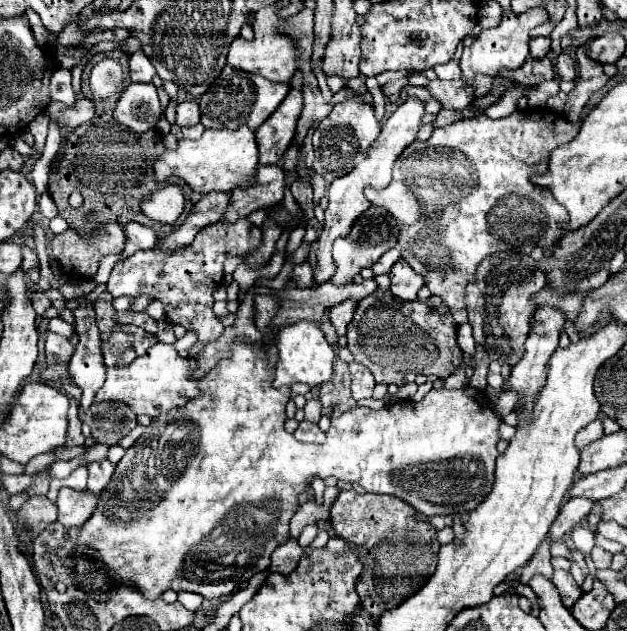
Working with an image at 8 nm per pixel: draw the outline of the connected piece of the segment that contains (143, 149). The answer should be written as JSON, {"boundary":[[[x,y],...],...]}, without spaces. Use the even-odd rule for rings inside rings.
{"boundary":[[[92,99],[96,106],[96,116],[74,128],[68,136],[68,140],[64,142],[64,152],[62,152],[62,160],[52,168],[50,172],[50,182],[48,182],[48,194],[52,196],[52,200],[58,206],[58,214],[68,222],[68,226],[72,230],[78,230],[84,226],[84,218],[82,214],[88,210],[96,210],[100,212],[98,220],[102,226],[110,224],[110,222],[118,222],[118,224],[128,224],[128,222],[142,222],[156,232],[158,239],[162,240],[164,236],[168,236],[172,230],[175,230],[183,224],[187,215],[193,207],[190,201],[192,193],[188,185],[176,176],[170,177],[166,182],[160,183],[156,181],[154,176],[154,160],[162,154],[162,140],[160,134],[156,130],[148,130],[144,134],[138,132],[130,132],[128,128],[122,128],[116,120],[113,120],[112,112],[116,104],[110,99],[102,102]],[[170,183],[180,183],[186,196],[185,208],[183,214],[178,218],[174,225],[158,224],[158,222],[150,222],[146,216],[142,216],[140,212],[140,200],[148,190],[157,190],[162,185]],[[72,192],[80,192],[84,198],[84,204],[80,208],[72,208],[68,204],[68,196]]]}

